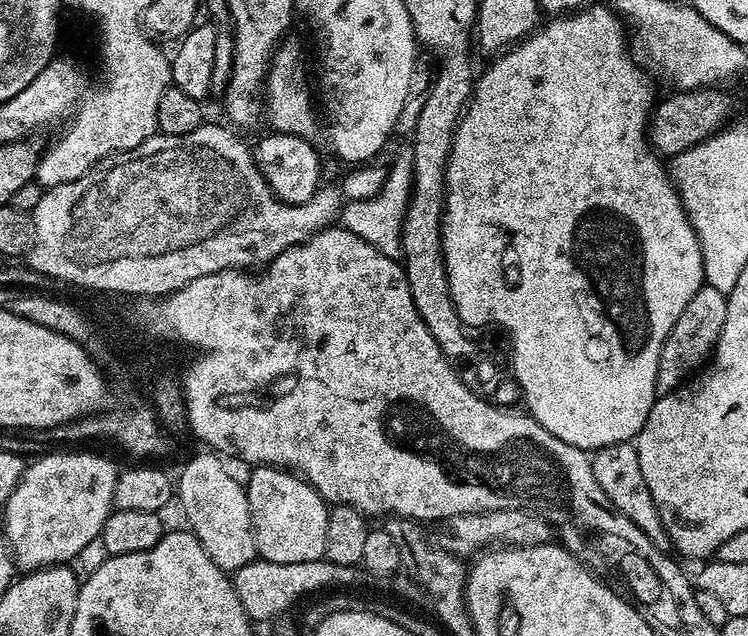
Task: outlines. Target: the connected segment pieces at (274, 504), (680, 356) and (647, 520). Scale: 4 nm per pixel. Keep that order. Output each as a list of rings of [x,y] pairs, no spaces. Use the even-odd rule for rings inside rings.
[[[256,466],[252,468],[246,491],[259,559],[276,563],[324,559],[329,505],[307,480],[283,468]]]
[[[707,286],[700,288],[698,294],[694,294],[694,298],[690,298],[686,310],[682,310],[678,322],[674,322],[674,326],[662,346],[656,375],[657,393],[675,392],[689,377],[699,373],[709,363],[724,329],[727,305],[728,297],[725,293]]]
[[[625,442],[597,448],[591,453],[590,459],[594,478],[598,478],[598,486],[602,486],[602,494],[606,494],[606,498],[614,502],[616,509],[626,514],[626,518],[630,518],[630,522],[634,522],[634,526],[638,526],[638,530],[642,530],[642,534],[646,534],[646,538],[650,538],[650,542],[654,542],[656,548],[671,553],[673,546],[670,528],[662,522],[654,506],[650,486],[646,486],[646,478],[642,478],[642,466],[638,462],[638,450],[635,443]]]

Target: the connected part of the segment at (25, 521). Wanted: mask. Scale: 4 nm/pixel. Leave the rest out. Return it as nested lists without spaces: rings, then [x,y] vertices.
[[[92,450],[53,452],[33,459],[25,467],[23,478],[10,494],[8,503],[2,508],[4,512],[2,536],[8,541],[8,547],[19,567],[21,564],[24,570],[39,570],[67,565],[77,559],[82,548],[91,539],[99,536],[106,518],[114,510],[112,499],[118,475],[118,468],[104,456],[107,455],[97,454]]]

